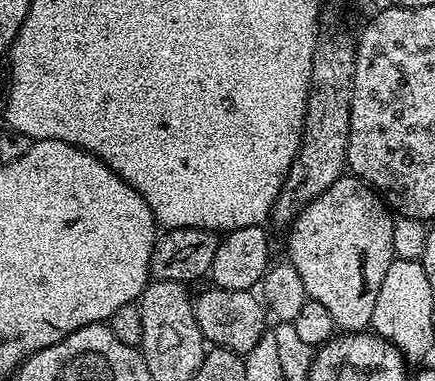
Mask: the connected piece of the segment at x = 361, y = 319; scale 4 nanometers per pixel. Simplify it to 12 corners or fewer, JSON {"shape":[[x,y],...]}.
{"shape":[[342,177],[287,228],[287,262],[341,332],[371,324],[394,215]]}

